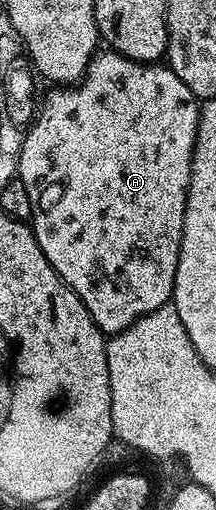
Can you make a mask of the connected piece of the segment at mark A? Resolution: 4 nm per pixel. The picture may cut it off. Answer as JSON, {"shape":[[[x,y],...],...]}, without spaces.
{"shape":[[[106,48],[95,53],[94,59],[88,64],[86,75],[80,84],[71,84],[65,88],[54,88],[46,99],[41,99],[40,109],[31,121],[29,130],[25,132],[22,151],[18,157],[17,181],[24,184],[28,192],[28,200],[32,204],[29,221],[32,223],[34,238],[40,244],[40,252],[48,260],[48,264],[64,280],[68,288],[88,308],[92,320],[107,336],[119,334],[128,328],[140,316],[148,312],[156,312],[156,308],[167,305],[174,296],[174,281],[176,280],[176,264],[180,260],[180,244],[184,232],[184,212],[186,197],[190,187],[190,173],[194,159],[194,145],[198,135],[198,116],[200,100],[172,72],[166,64],[147,64],[125,58],[115,50]]]}

